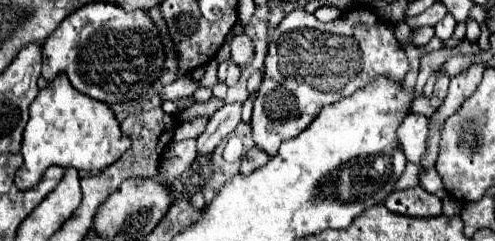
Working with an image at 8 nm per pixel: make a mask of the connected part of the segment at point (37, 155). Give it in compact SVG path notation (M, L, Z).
M58 73L30 105L30 119L22 141L24 165L16 173L16 187L30 189L38 185L50 165L74 167L78 171L102 171L118 161L128 147L130 139L122 133L112 109L102 101L92 101L92 97L76 93L68 77Z

